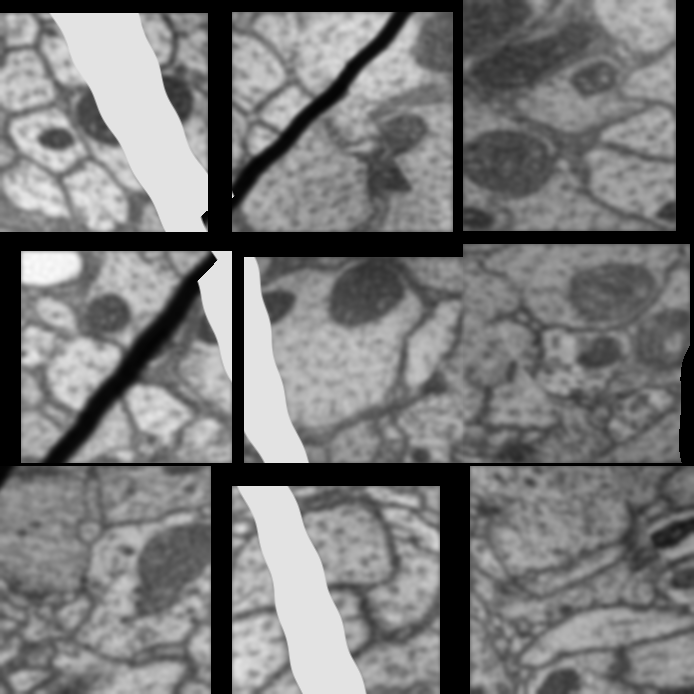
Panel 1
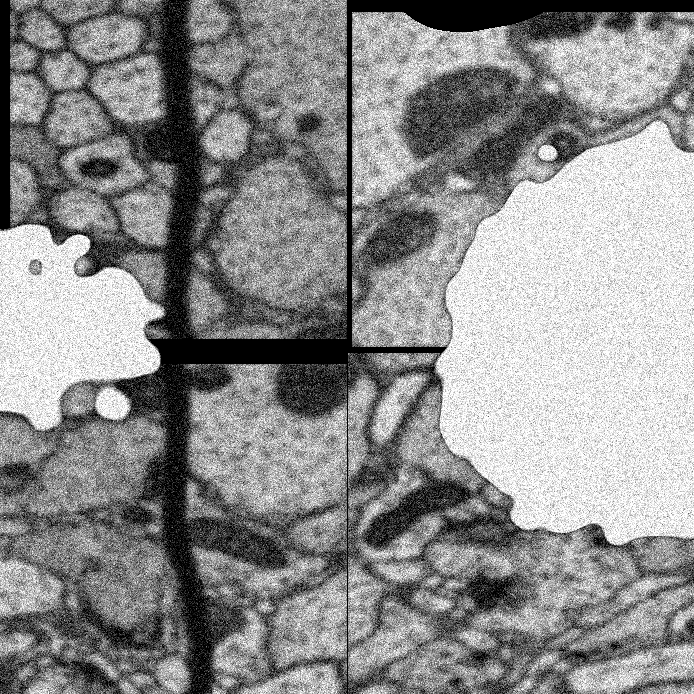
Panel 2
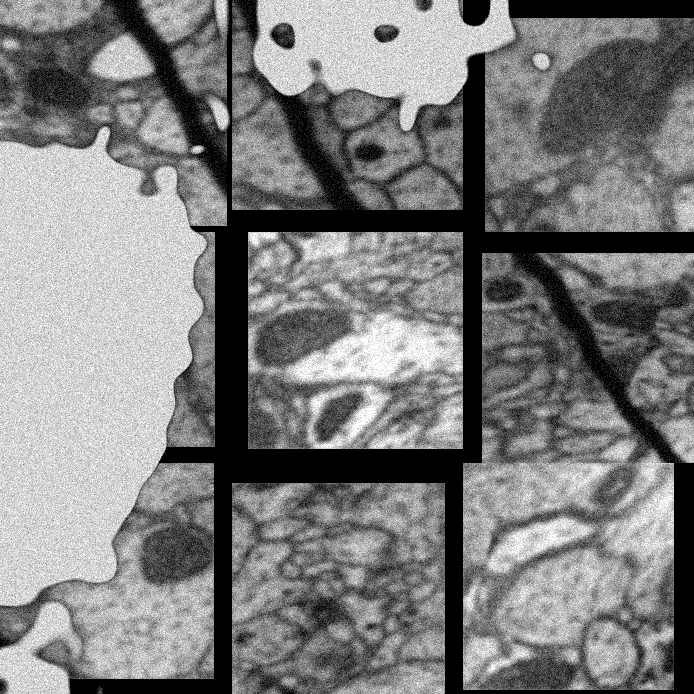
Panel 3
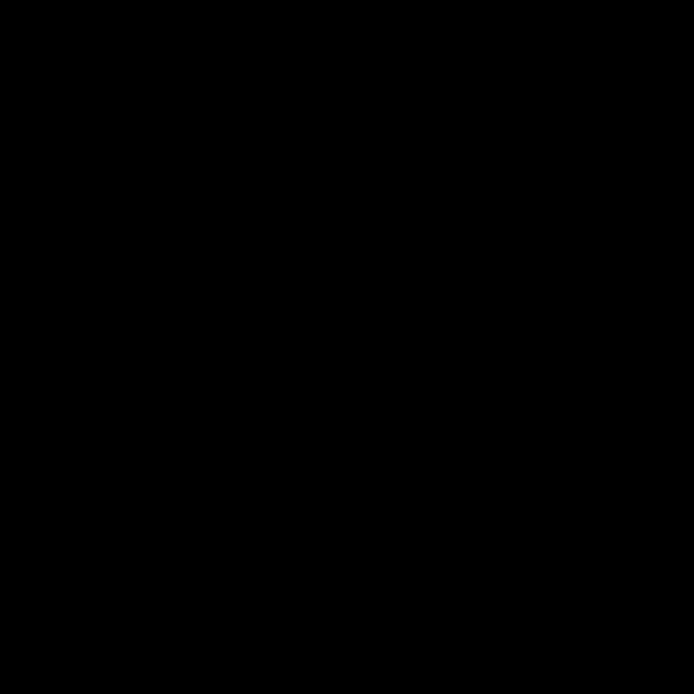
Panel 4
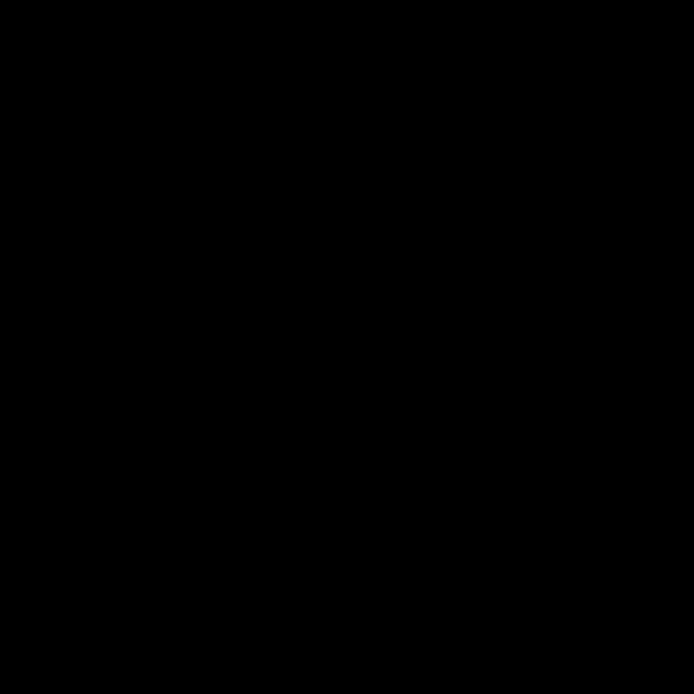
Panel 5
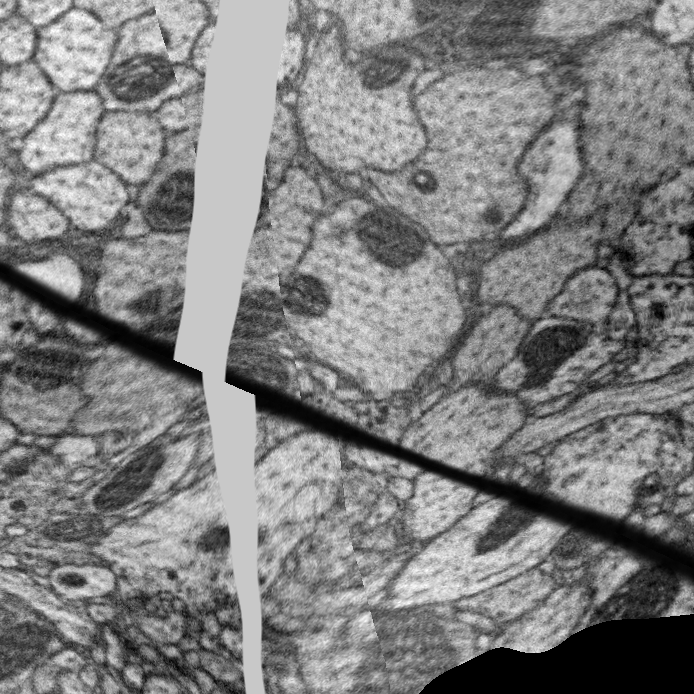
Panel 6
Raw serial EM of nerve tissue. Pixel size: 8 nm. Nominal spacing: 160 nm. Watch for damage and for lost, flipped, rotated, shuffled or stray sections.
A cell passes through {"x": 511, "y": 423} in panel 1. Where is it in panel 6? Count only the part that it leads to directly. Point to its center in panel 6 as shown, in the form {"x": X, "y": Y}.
{"x": 591, "y": 295}

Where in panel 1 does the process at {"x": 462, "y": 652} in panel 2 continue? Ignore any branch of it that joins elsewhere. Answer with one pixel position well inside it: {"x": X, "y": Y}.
{"x": 623, "y": 585}

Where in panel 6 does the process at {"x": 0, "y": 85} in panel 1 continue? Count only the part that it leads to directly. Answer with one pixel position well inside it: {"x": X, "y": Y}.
{"x": 24, "y": 96}

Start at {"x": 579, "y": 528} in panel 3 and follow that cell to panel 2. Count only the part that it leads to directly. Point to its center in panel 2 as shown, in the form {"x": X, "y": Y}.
{"x": 390, "y": 414}

